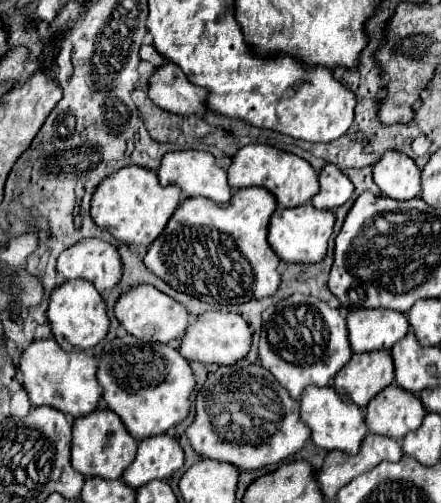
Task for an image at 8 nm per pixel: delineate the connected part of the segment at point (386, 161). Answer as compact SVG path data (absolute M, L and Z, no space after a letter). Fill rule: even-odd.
M386 151L374 165L374 183L382 195L408 201L420 195L420 169L406 153Z

